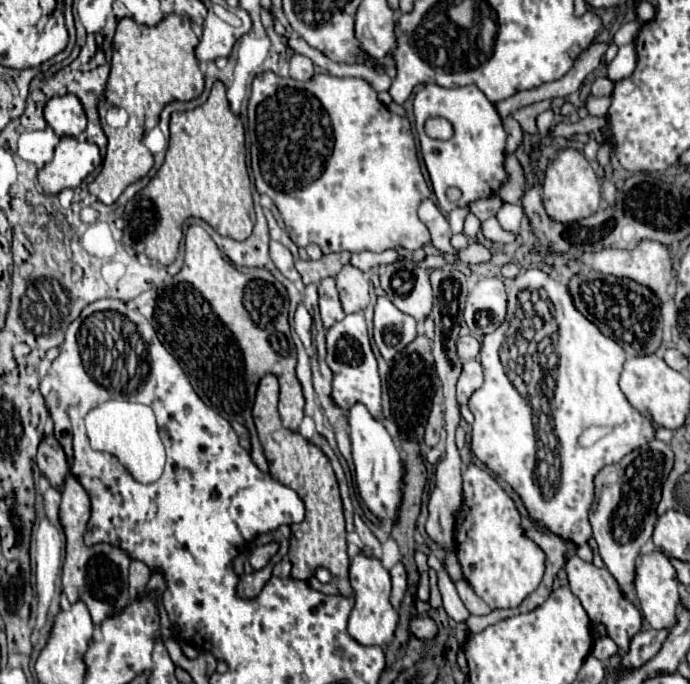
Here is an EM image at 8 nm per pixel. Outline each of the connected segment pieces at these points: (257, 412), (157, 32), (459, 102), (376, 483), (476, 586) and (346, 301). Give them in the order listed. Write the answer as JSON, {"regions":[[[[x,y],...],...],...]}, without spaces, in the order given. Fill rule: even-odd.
{"regions":[[[[273,373],[265,375],[259,381],[257,397],[253,405],[253,421],[259,433],[259,441],[263,445],[265,457],[269,461],[269,473],[279,483],[295,489],[305,503],[305,519],[299,529],[303,531],[301,539],[291,539],[289,559],[293,563],[291,577],[295,579],[311,579],[315,569],[325,567],[333,575],[333,583],[339,587],[339,593],[349,597],[353,595],[353,587],[349,583],[349,557],[347,557],[347,541],[345,541],[345,519],[343,519],[343,503],[339,495],[339,485],[333,473],[333,467],[327,455],[315,443],[307,441],[299,431],[285,429],[281,417],[277,413],[279,399],[279,381]]],[[[167,15],[163,17],[163,21],[155,27],[145,27],[145,25],[139,25],[135,23],[133,19],[121,19],[119,25],[117,25],[117,33],[115,33],[115,41],[113,41],[113,61],[111,61],[111,75],[109,75],[109,81],[107,81],[107,93],[101,97],[99,101],[99,111],[101,111],[101,125],[103,125],[103,131],[107,135],[107,155],[103,159],[103,169],[101,173],[95,177],[93,183],[89,183],[89,193],[97,195],[101,203],[105,205],[111,205],[117,201],[117,197],[125,191],[127,185],[135,183],[137,179],[145,177],[149,173],[149,169],[153,167],[153,155],[151,151],[145,147],[143,143],[143,135],[157,125],[159,121],[159,113],[161,109],[173,101],[173,99],[179,99],[179,101],[191,101],[195,99],[197,95],[203,93],[203,73],[199,69],[199,63],[195,59],[195,47],[197,47],[199,39],[197,35],[193,33],[191,29],[191,21],[183,15]],[[111,105],[117,105],[117,107],[123,107],[127,113],[129,113],[129,123],[123,127],[123,129],[113,129],[105,123],[103,119],[103,111]]],[[[429,83],[415,95],[413,105],[415,105],[415,129],[421,141],[421,155],[439,201],[439,209],[443,213],[449,213],[455,207],[469,205],[477,199],[485,199],[493,195],[501,187],[501,183],[507,181],[507,173],[503,169],[507,133],[501,125],[501,117],[495,105],[487,101],[487,97],[475,85],[445,89],[435,83]],[[427,117],[449,119],[453,123],[455,135],[449,141],[437,141],[427,137],[423,131],[423,123]],[[447,187],[459,187],[463,193],[461,199],[451,203],[445,195]]],[[[355,403],[349,409],[349,427],[351,427],[351,445],[353,445],[353,461],[355,461],[355,475],[357,475],[357,487],[359,495],[365,501],[365,505],[383,521],[383,519],[395,519],[397,507],[401,503],[401,475],[403,465],[399,451],[395,449],[395,443],[391,435],[387,433],[385,425],[369,415],[369,409],[363,403]]],[[[467,465],[463,471],[461,513],[461,523],[455,527],[455,551],[463,579],[489,607],[519,607],[543,579],[545,553],[521,531],[521,513],[515,501],[485,467]]],[[[345,265],[335,277],[345,313],[359,313],[369,305],[369,279],[353,265]]]]}

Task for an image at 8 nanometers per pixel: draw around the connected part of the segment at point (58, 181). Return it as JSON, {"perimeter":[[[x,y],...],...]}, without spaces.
{"perimeter":[[[63,137],[55,147],[55,157],[39,171],[39,185],[47,195],[75,189],[101,163],[99,147],[73,137]]]}

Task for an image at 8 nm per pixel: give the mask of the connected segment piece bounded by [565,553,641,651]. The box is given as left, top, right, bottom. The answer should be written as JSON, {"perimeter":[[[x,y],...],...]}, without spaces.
{"perimeter":[[[569,555],[565,571],[569,575],[569,587],[583,603],[583,609],[587,611],[589,619],[593,623],[603,623],[607,629],[607,637],[611,637],[623,651],[629,649],[629,641],[635,633],[641,629],[641,611],[635,605],[631,595],[621,595],[621,587],[617,587],[617,581],[613,575],[609,575],[607,569],[599,569],[593,563],[585,563],[577,555]]]}

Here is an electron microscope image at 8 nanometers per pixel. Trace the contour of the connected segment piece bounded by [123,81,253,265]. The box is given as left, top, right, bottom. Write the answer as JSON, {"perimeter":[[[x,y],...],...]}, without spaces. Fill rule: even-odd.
{"perimeter":[[[215,81],[209,99],[191,111],[173,113],[169,121],[169,147],[165,161],[157,175],[143,187],[127,205],[125,205],[125,231],[131,235],[135,251],[145,253],[149,259],[157,259],[163,265],[175,261],[181,241],[181,225],[189,217],[205,219],[219,235],[243,241],[253,231],[253,195],[252,185],[245,165],[245,129],[239,115],[235,115],[225,97],[225,85]]]}

